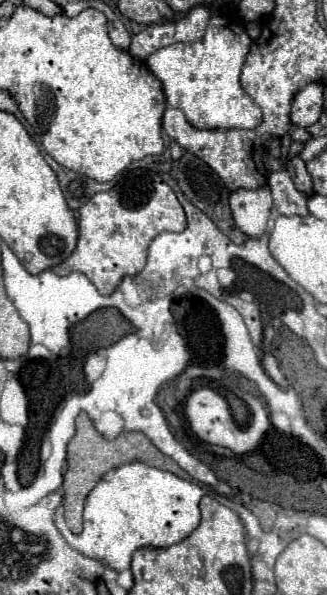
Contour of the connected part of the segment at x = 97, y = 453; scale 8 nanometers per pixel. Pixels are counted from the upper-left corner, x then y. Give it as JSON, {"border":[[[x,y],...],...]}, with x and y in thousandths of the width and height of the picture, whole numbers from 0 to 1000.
{"border":[[[242,694],[235,701],[235,728],[205,748],[205,795],[193,808],[193,852],[199,852],[199,876],[211,889],[235,899],[254,889],[248,869],[254,869],[254,845],[272,832],[278,818],[303,812],[303,805],[333,792],[364,785],[364,778],[401,778],[401,775],[437,775],[462,785],[486,785],[505,792],[523,792],[560,805],[578,805],[578,798],[511,765],[498,765],[437,728],[370,728],[358,738],[327,738],[284,718],[284,708],[266,701],[266,694]]]}

